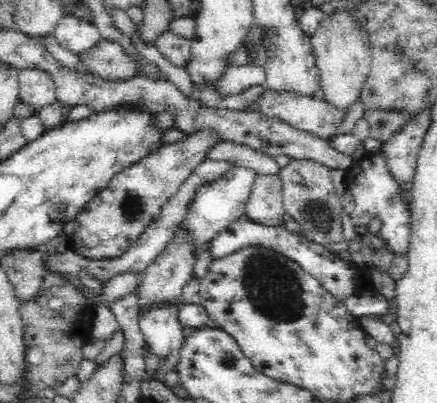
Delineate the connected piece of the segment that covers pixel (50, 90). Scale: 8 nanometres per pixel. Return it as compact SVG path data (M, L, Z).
M19 69L20 102L39 111L42 106L57 100L53 77L43 69Z

